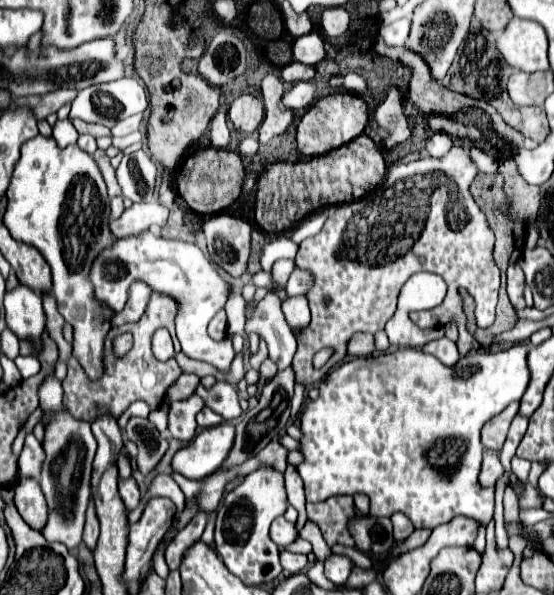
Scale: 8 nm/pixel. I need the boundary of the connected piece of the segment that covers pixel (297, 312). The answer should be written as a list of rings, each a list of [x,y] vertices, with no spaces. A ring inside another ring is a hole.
[[[293,296],[283,302],[283,314],[293,328],[304,328],[309,322],[309,302],[305,296]]]

